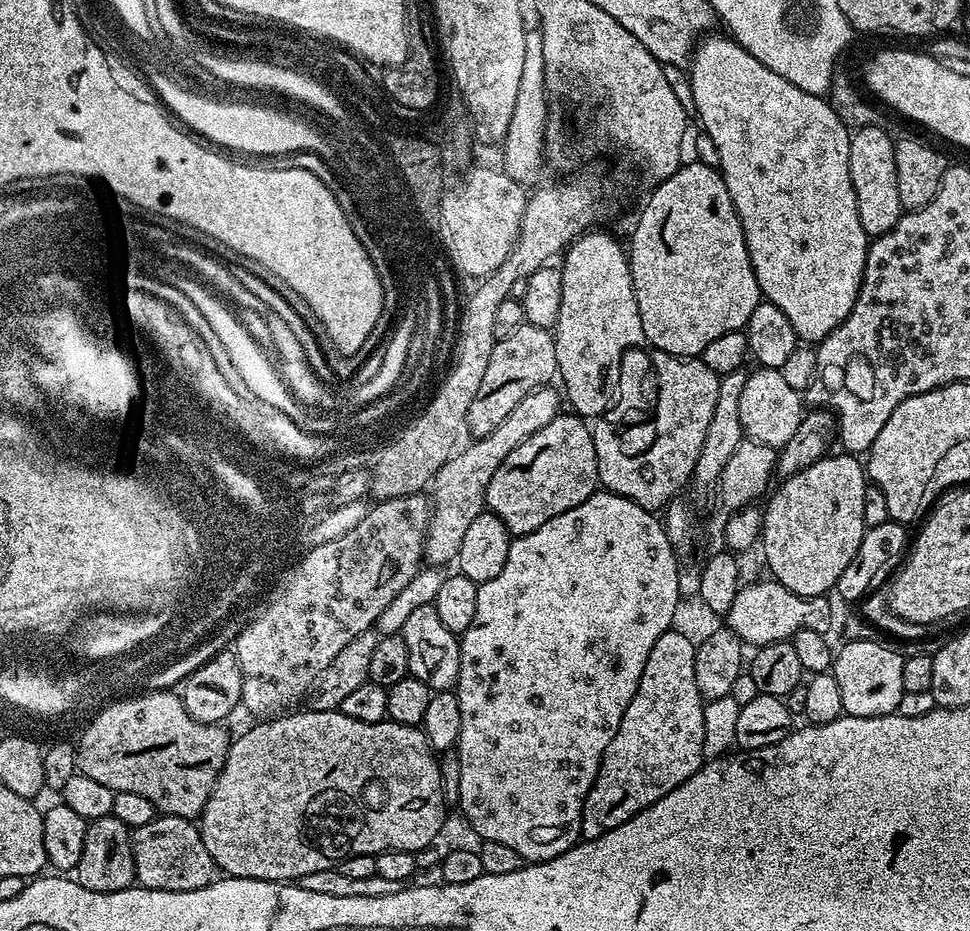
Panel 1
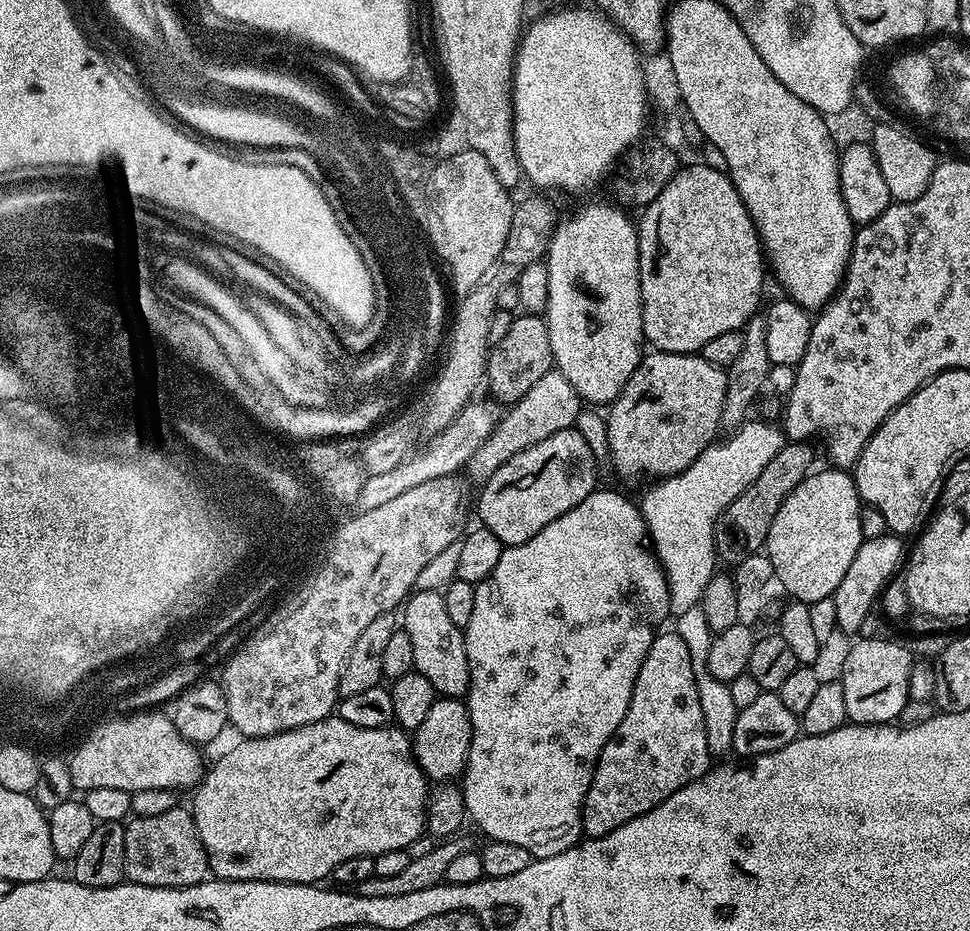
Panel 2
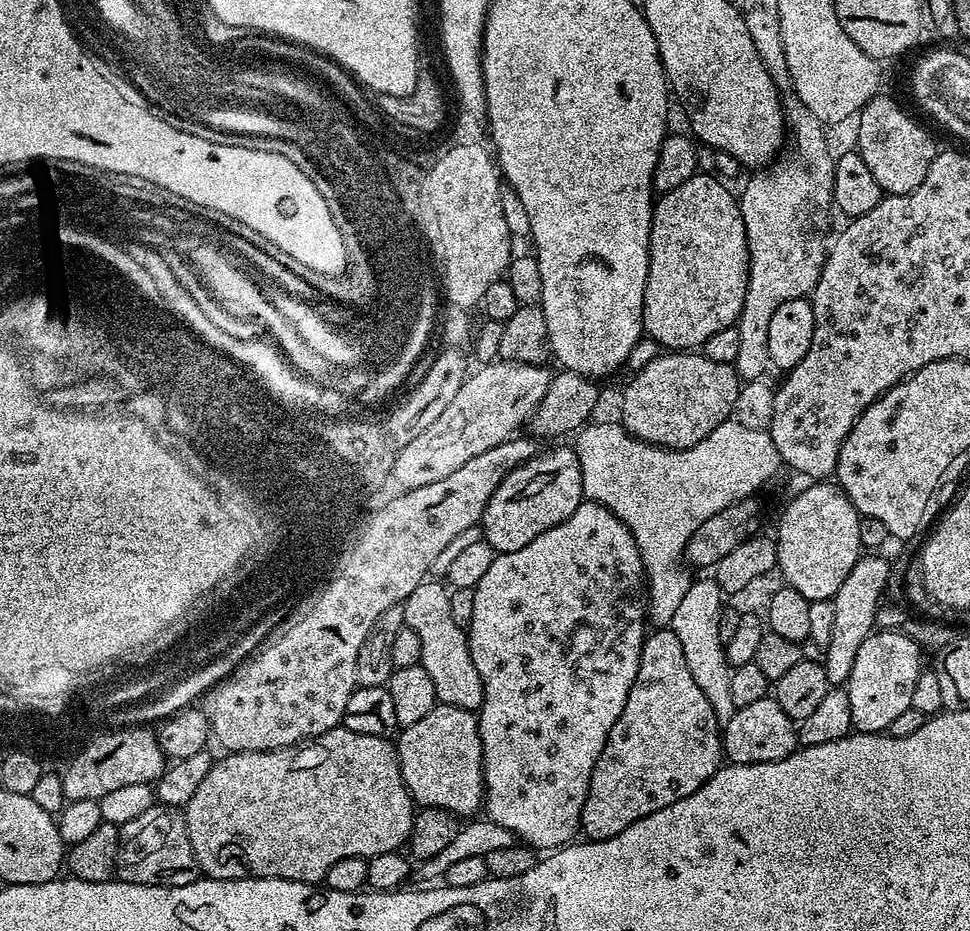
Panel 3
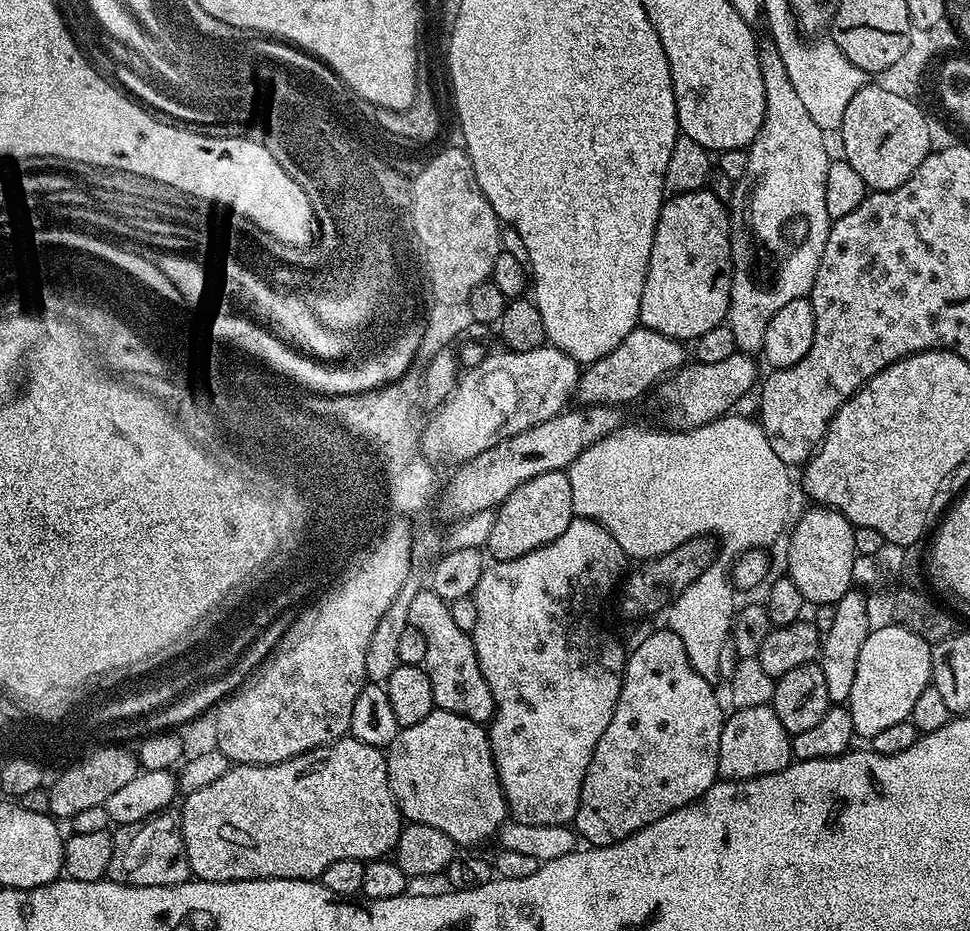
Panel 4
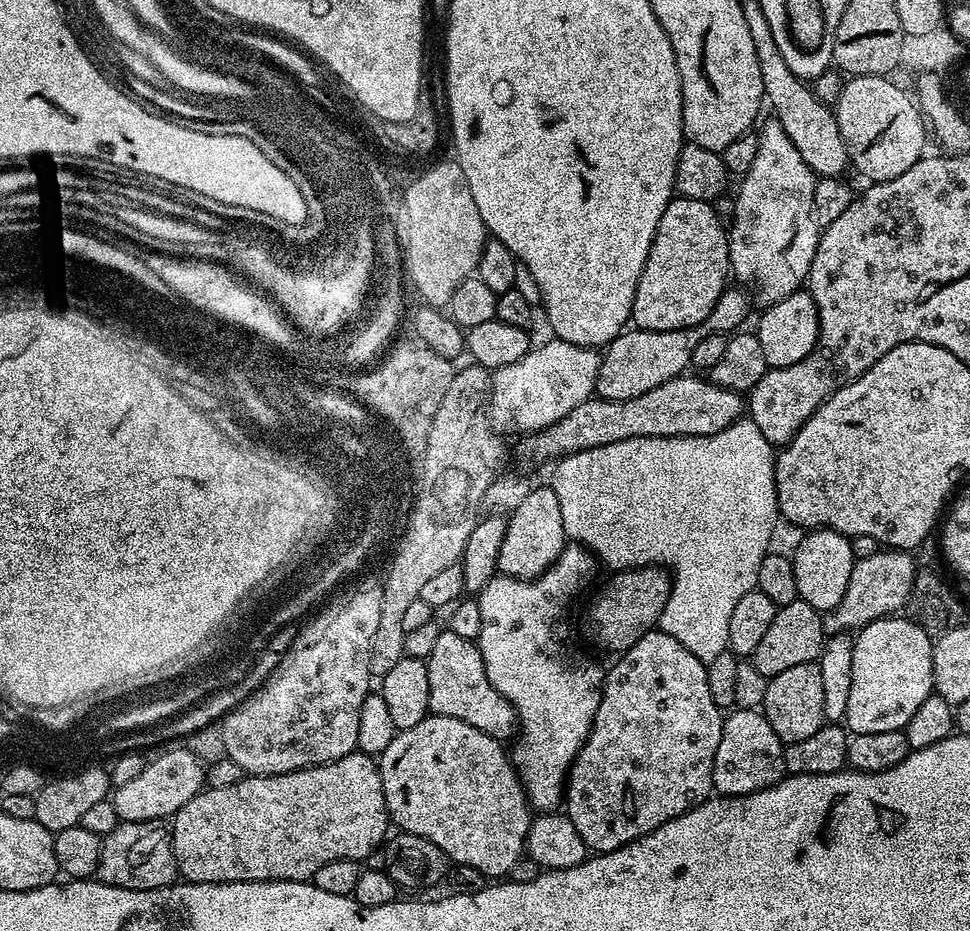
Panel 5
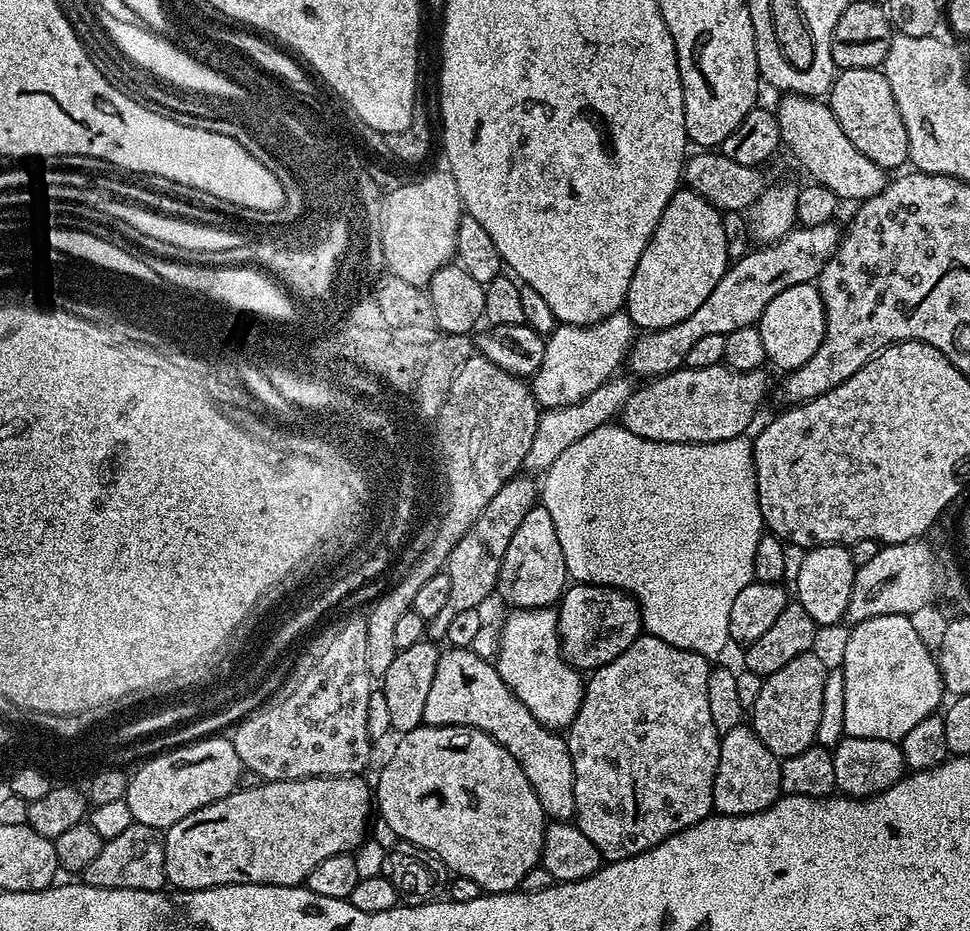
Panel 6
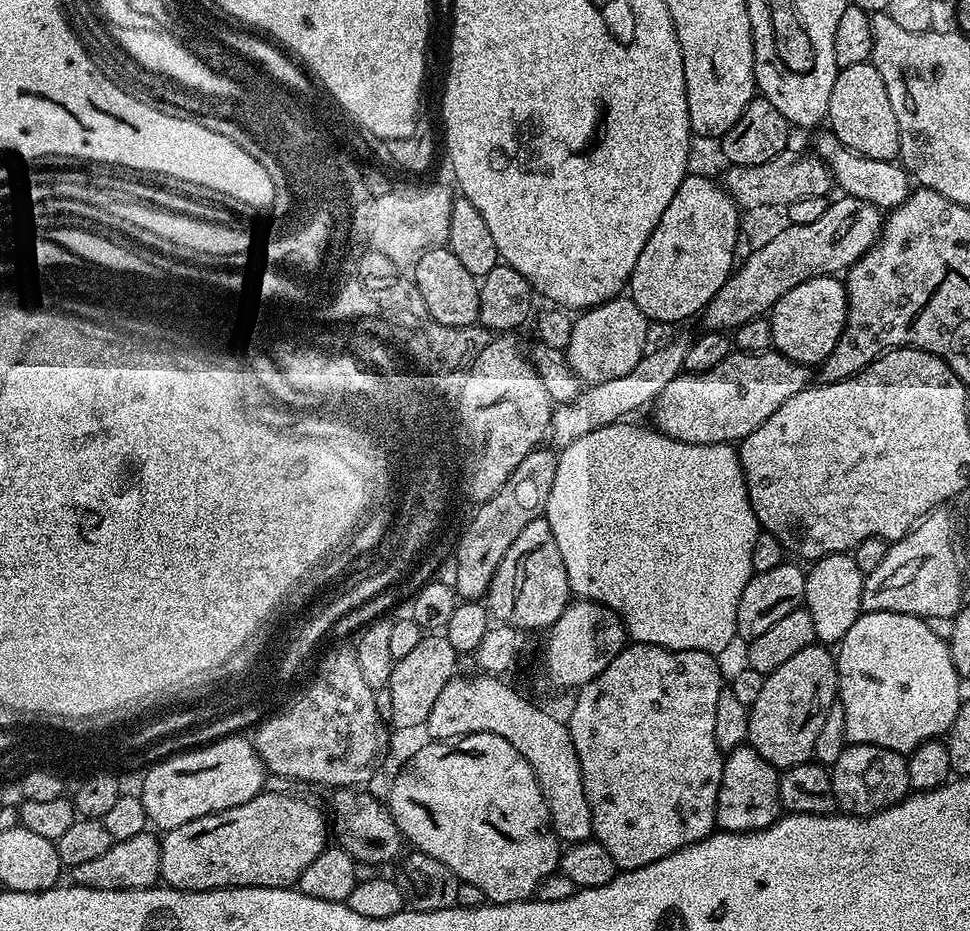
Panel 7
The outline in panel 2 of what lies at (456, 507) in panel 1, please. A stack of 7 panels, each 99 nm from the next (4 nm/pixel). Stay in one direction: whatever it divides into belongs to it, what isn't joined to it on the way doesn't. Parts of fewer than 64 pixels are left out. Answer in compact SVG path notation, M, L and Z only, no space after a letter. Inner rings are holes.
M555 370L542 374L542 378L538 378L538 382L530 386L530 390L526 390L523 398L511 405L506 414L501 415L500 423L490 434L490 438L486 438L486 442L482 442L478 450L474 450L466 465L466 473L468 472L469 476L467 479L473 485L483 485L484 481L490 478L490 474L494 474L498 466L506 466L506 462L510 462L514 454L522 454L522 450L538 446L542 438L550 438L550 434L558 434L558 430L573 427L581 410L580 396L574 386L566 382L566 374Z

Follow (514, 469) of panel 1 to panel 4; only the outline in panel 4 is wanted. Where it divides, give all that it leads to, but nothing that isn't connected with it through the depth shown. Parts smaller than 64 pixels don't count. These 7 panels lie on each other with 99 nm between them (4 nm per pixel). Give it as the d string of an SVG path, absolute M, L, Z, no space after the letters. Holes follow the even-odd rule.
M567 471L538 474L522 482L522 486L515 488L495 509L487 551L490 556L492 551L493 561L522 558L522 554L530 554L530 550L554 542L554 538L558 538L558 534L570 526L573 518L572 491Z

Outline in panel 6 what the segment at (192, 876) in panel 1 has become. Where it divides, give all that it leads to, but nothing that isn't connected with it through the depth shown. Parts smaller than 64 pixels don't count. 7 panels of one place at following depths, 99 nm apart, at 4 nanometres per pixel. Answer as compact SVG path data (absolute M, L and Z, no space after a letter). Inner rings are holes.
M133 822L118 838L105 840L98 858L82 873L83 883L95 888L129 888L143 892L158 892L165 887L164 838L159 828Z

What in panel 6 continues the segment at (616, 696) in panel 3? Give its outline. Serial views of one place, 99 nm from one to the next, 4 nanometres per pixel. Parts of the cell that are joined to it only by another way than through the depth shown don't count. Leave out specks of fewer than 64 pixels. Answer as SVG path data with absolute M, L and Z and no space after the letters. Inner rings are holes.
M551 607L512 610L500 628L500 649L494 665L502 682L545 728L564 730L575 720L586 684L560 651L558 616Z

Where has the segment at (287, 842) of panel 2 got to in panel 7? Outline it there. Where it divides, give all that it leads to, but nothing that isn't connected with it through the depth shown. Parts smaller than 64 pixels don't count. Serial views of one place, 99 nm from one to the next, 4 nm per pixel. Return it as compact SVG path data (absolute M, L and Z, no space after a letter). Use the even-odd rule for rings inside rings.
M259 792L248 802L209 816L194 818L186 826L169 828L160 840L160 875L163 883L183 892L209 892L215 888L286 888L299 881L302 870L318 858L330 840L330 826L308 800L284 792Z

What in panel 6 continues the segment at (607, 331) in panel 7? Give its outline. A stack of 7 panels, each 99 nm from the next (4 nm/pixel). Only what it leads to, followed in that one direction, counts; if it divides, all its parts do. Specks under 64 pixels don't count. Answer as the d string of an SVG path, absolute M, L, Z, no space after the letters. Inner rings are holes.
M607 316L605 320L598 321L597 324L560 324L559 327L552 332L544 341L544 353L539 357L539 367L535 369L534 375L530 380L530 387L533 396L536 397L537 405L541 409L547 410L556 407L562 407L564 404L578 403L581 399L591 393L591 390L584 390L584 378L590 378L590 364L604 364L604 374L600 380L606 383L613 378L610 373L606 372L606 340L614 340L618 342L618 352L616 352L616 360L618 358L626 358L622 355L622 350L629 348L620 348L620 336L606 336L606 328L622 328L626 330L626 342L632 342L634 339L634 325L629 316L625 320L615 320L613 316Z

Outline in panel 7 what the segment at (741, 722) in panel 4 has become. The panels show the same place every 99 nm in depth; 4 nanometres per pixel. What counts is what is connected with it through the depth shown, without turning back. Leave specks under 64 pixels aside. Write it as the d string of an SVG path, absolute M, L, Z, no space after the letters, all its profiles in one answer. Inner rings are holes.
M741 746L724 756L722 782L716 803L716 828L726 832L757 832L769 828L781 815L781 773L751 746Z

